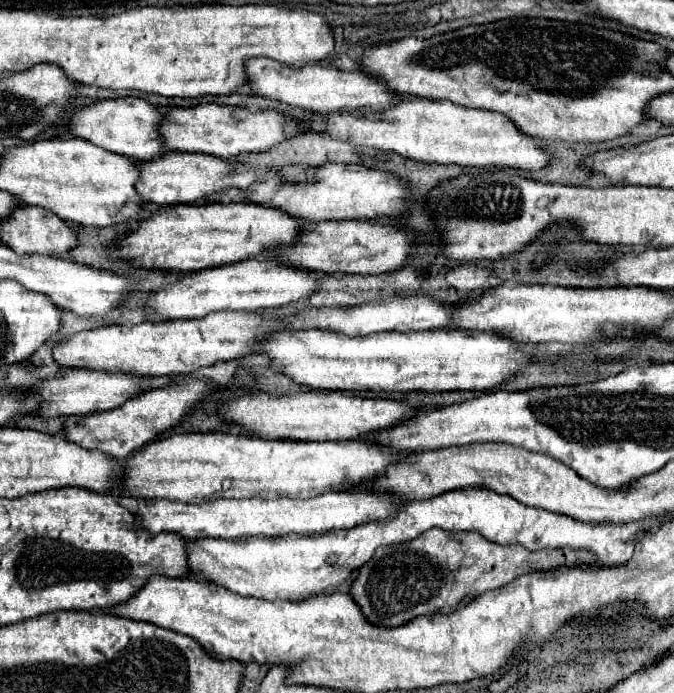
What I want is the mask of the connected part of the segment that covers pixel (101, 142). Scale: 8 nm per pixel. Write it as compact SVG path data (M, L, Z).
M137 97L99 101L77 111L71 119L73 135L81 139L89 139L93 141L93 145L103 147L111 153L119 153L137 161L151 161L163 155L163 145L159 143L161 123L163 123L163 113L157 107L153 107L149 101Z

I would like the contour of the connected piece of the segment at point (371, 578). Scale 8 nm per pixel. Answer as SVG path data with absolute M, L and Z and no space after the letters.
M429 529L413 541L381 547L375 551L369 563L359 569L359 577L351 585L349 595L363 611L365 619L373 627L401 627L419 615L433 615L433 613L447 613L455 611L463 603L473 601L485 591L501 589L519 575L533 573L533 571L547 571L561 565L575 565L575 563L593 563L593 555L589 551L575 551L575 549L541 549L529 551L521 545L497 545L481 537L479 533L445 533L443 529Z

